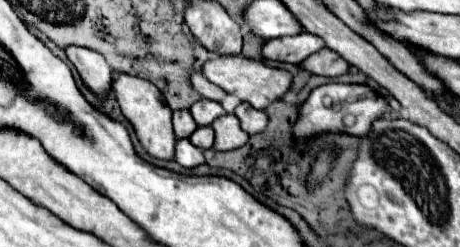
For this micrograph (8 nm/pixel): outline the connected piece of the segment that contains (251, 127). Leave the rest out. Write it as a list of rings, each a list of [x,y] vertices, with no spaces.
[[[240,103],[236,109],[234,109],[234,115],[238,117],[240,121],[240,127],[248,133],[248,135],[256,135],[260,133],[266,123],[268,123],[268,117],[264,111],[256,111],[254,107],[246,105],[246,103]]]

